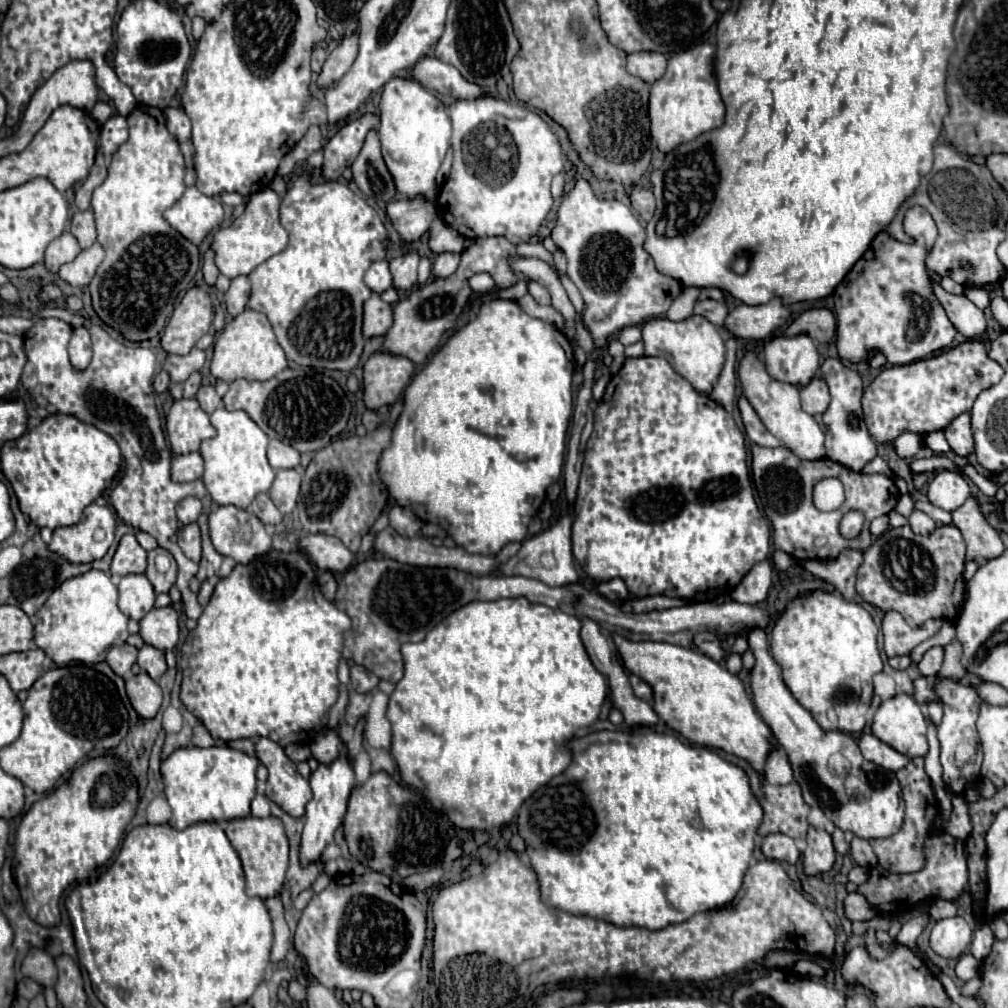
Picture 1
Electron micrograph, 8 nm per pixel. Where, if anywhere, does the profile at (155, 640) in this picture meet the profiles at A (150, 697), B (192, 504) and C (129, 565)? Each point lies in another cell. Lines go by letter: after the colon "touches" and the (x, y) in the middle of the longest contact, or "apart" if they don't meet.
A: apart
B: apart
C: apart

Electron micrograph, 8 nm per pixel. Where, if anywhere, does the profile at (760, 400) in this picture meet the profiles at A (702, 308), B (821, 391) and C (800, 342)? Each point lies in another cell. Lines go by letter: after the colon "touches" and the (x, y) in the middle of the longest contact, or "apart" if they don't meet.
A: apart
B: touches (801, 405)
C: touches (776, 378)

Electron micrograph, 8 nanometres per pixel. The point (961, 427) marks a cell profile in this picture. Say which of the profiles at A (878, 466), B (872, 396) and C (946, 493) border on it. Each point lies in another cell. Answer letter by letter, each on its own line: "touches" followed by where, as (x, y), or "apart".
A: apart
B: touches (955, 417)
C: apart

